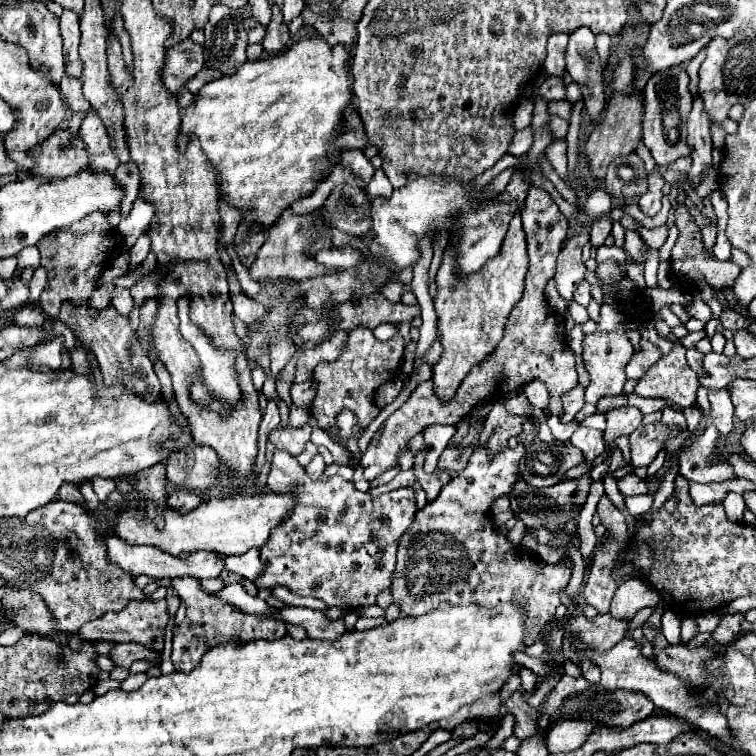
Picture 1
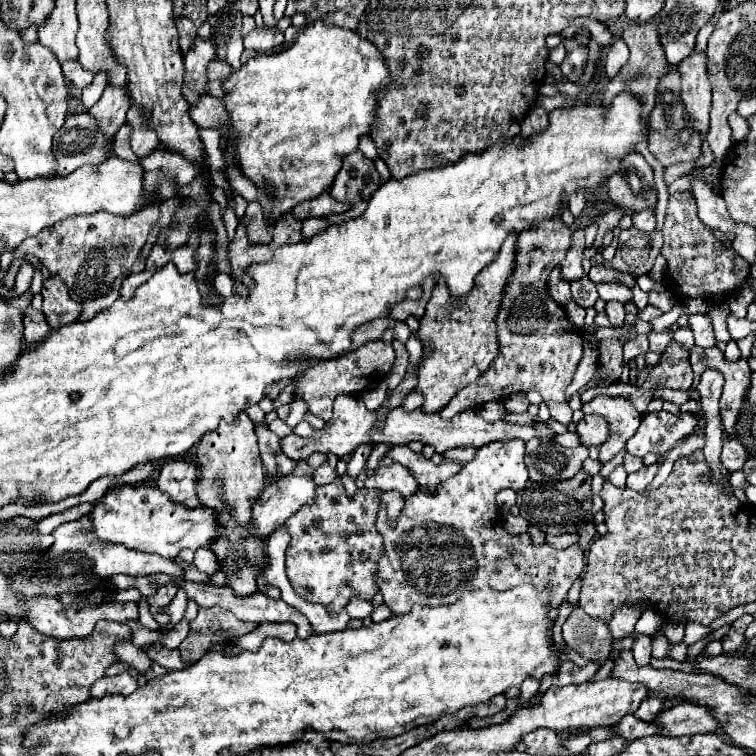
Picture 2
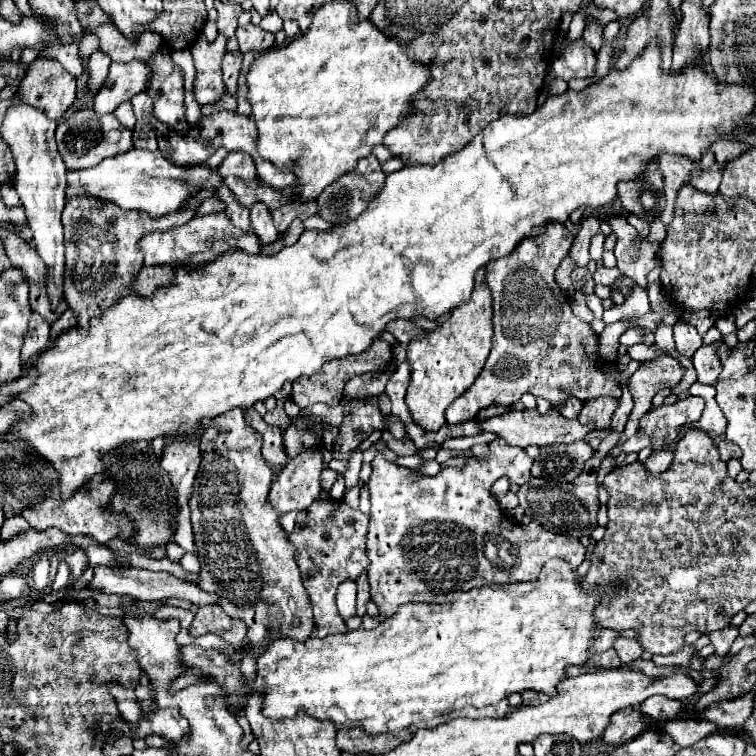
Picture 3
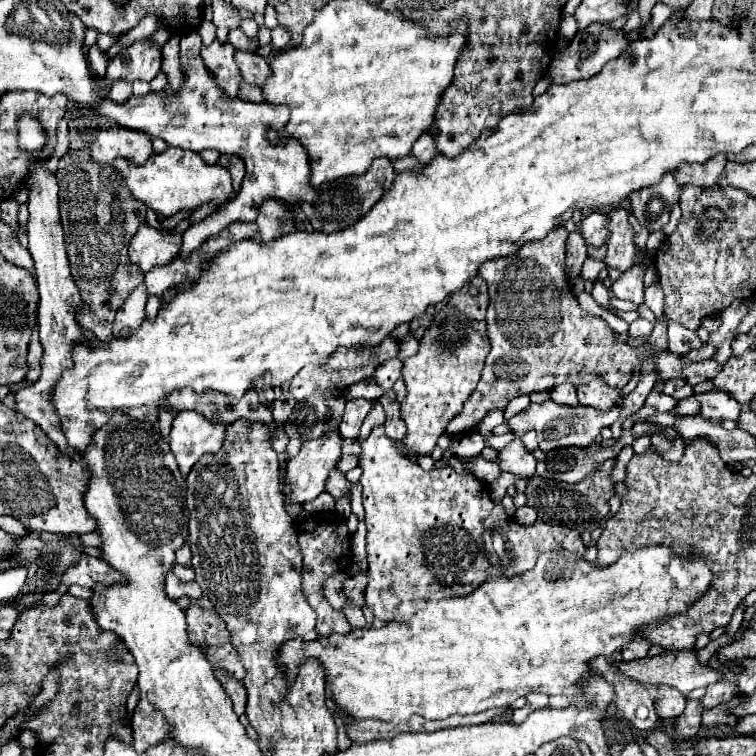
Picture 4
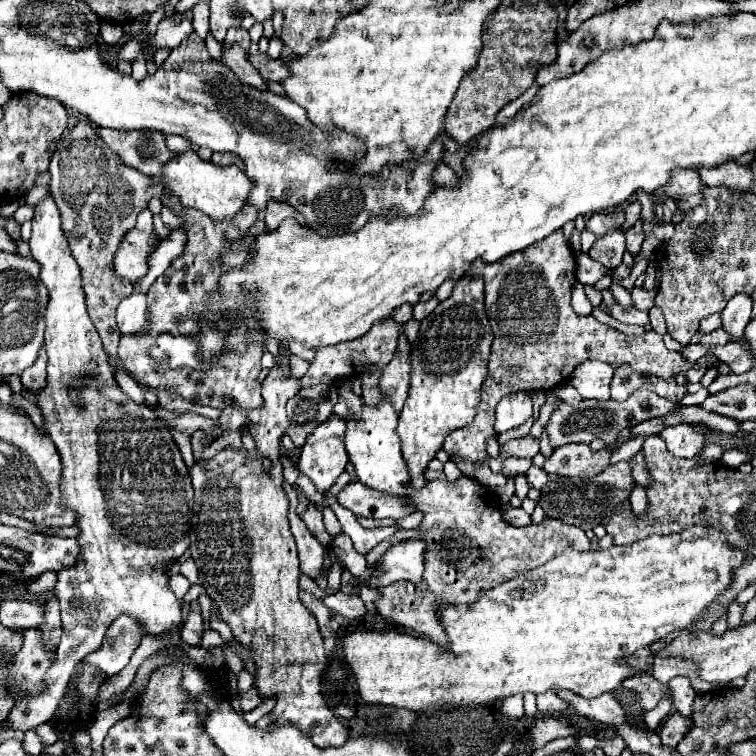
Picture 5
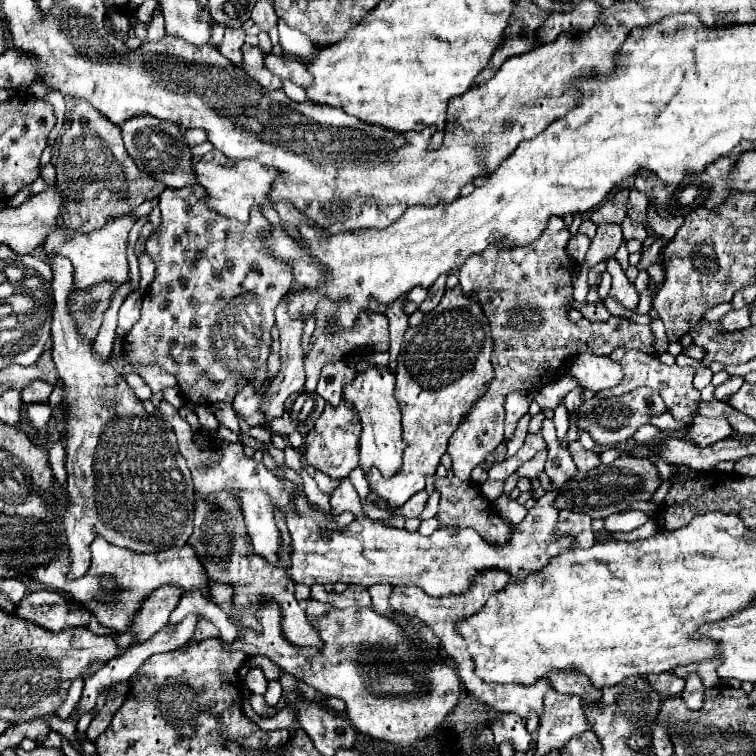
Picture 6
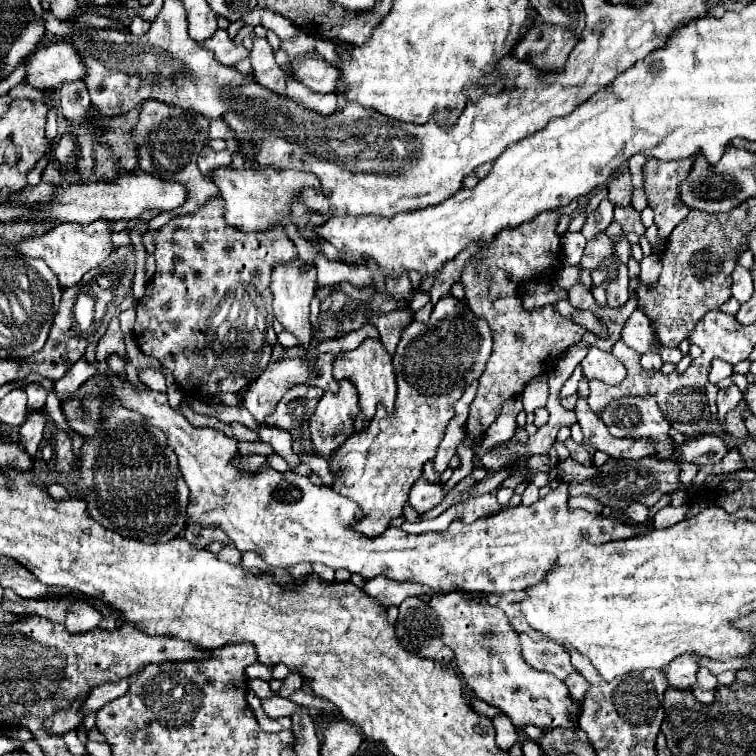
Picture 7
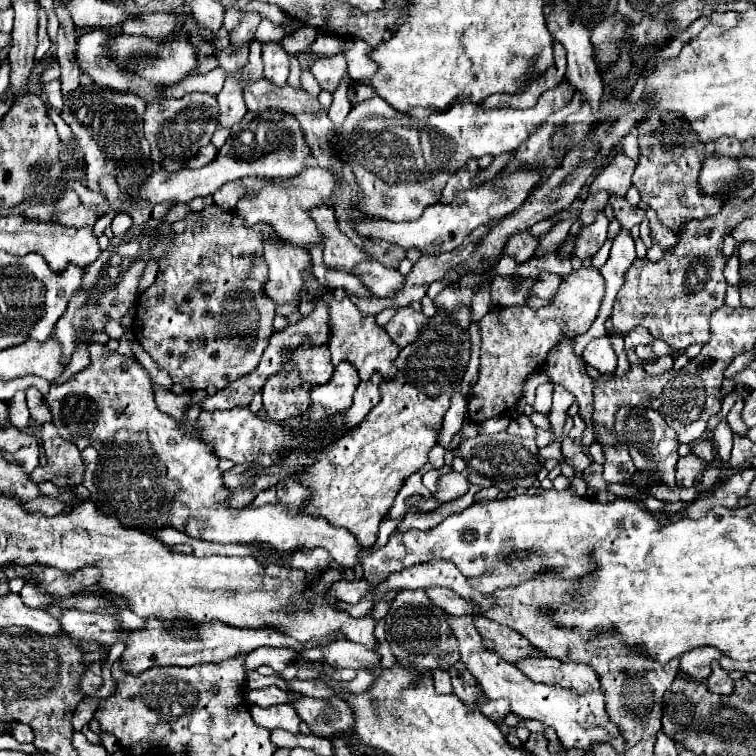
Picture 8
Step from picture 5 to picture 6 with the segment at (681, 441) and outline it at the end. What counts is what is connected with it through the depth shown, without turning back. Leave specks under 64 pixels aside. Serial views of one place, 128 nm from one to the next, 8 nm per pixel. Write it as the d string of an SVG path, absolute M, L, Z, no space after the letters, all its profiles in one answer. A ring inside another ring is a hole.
M696 416L692 420L692 426L684 434L684 440L704 448L708 444L714 444L716 440L724 440L732 436L732 426L724 418L702 418Z

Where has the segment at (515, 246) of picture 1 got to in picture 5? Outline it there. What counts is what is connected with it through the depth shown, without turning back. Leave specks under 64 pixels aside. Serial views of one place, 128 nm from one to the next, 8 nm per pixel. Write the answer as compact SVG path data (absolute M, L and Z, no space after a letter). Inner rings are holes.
M464 276L454 284L452 296L420 322L420 332L412 344L412 378L408 398L400 412L402 452L410 470L412 488L426 484L424 470L442 448L450 430L472 422L480 402L480 386L488 374L492 328L484 312L484 282L480 276Z

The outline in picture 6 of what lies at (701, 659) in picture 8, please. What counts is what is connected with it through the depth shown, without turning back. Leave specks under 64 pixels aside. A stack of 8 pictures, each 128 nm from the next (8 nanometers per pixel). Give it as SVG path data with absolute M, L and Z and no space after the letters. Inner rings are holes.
M662 672L662 674L652 674L652 676L646 676L646 680L654 686L654 690L666 700L666 698L672 698L672 696L678 696L684 688L684 678L678 678L674 676L672 672Z

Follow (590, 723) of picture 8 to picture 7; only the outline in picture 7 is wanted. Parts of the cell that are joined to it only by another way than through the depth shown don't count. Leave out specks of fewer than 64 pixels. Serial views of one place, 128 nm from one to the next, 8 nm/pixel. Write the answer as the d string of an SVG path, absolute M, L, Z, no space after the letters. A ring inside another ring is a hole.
M450 592L448 596L432 596L434 610L442 626L442 640L452 648L456 666L462 672L470 690L482 702L500 708L516 728L534 724L538 728L570 728L570 714L576 712L576 704L568 696L564 682L548 672L538 672L522 658L516 630L508 624L506 614L486 602L484 594L462 596ZM492 630L496 636L484 640L484 632Z

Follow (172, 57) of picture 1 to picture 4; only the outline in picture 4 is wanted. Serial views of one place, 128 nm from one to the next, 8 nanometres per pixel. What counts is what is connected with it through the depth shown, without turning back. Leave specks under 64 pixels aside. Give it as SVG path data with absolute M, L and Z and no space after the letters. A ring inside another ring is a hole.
M214 40L210 46L202 46L200 56L204 66L212 72L218 88L226 96L236 96L240 86L240 70L234 62L234 46Z

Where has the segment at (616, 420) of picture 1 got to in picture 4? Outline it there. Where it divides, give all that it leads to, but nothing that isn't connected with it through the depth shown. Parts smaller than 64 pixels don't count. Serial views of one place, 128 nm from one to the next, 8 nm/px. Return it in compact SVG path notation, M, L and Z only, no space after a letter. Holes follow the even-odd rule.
M560 226L542 240L524 244L516 254L480 266L478 274L486 280L490 296L486 324L492 350L476 390L450 420L448 436L476 430L490 410L506 408L514 396L548 392L564 382L582 386L596 376L602 376L610 388L624 388L630 380L630 372L642 366L648 354L644 346L618 342L616 334L602 318L590 316L578 306L564 274L566 238L568 230Z

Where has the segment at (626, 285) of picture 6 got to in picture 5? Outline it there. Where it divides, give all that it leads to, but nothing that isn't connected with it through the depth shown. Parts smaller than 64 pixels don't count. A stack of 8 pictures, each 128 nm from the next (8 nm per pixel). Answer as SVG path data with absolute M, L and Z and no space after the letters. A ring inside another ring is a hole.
M604 290L602 296L604 296L604 304L606 304L606 308L608 308L608 314L610 314L612 318L616 318L616 320L620 320L620 322L624 322L624 324L638 324L638 326L642 326L642 328L648 328L648 326L650 326L648 312L642 312L642 310L638 310L638 308L634 308L634 306L632 306L632 308L624 308L624 306L616 304L616 300L614 300L612 294L610 294L610 290Z

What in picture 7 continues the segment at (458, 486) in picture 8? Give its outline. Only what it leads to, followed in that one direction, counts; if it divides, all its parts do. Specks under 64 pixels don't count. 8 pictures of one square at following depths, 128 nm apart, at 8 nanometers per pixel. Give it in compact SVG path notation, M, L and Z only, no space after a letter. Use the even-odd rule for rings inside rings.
M422 478L414 484L414 488L410 490L410 500L408 504L418 512L424 514L428 510L432 510L434 506L438 506L444 500L444 484L430 484L424 482Z

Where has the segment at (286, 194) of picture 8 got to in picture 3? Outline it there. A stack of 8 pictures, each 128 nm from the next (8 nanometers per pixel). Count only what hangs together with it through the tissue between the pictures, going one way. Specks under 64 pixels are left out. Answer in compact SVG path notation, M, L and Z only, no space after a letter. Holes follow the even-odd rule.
M128 150L124 154L102 160L100 164L84 170L72 170L66 176L66 198L90 196L102 202L112 202L122 210L144 210L152 216L166 216L182 206L182 202L202 188L220 188L222 178L208 166L176 168L164 160L162 152Z

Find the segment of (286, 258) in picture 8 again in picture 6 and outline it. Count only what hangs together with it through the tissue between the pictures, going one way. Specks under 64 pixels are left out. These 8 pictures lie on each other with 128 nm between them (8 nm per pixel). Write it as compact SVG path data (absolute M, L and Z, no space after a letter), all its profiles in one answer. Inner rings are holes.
M284 302L278 304L276 308L276 326L280 330L280 370L276 378L270 382L268 392L264 394L264 402L260 410L266 414L264 424L270 420L282 416L284 412L284 402L286 398L302 390L304 386L304 358L302 358L302 348L300 348L300 336L304 324L296 324L296 320L290 320L284 308Z

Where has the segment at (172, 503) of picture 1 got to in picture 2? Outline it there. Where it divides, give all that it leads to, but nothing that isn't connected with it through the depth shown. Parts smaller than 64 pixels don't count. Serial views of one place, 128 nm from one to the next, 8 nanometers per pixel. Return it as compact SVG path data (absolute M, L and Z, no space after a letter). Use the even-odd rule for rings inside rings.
M168 460L162 466L158 488L170 496L172 502L184 506L200 506L196 496L196 466L184 460Z

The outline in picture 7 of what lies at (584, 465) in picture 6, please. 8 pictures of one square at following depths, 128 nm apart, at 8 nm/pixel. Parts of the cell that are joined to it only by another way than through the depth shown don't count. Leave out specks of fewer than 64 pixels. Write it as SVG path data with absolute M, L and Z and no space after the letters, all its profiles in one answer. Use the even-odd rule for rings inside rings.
M568 438L564 444L566 444L566 448L570 450L570 458L572 458L572 460L580 462L582 466L592 466L592 454L590 454L582 444L576 444L572 438Z

